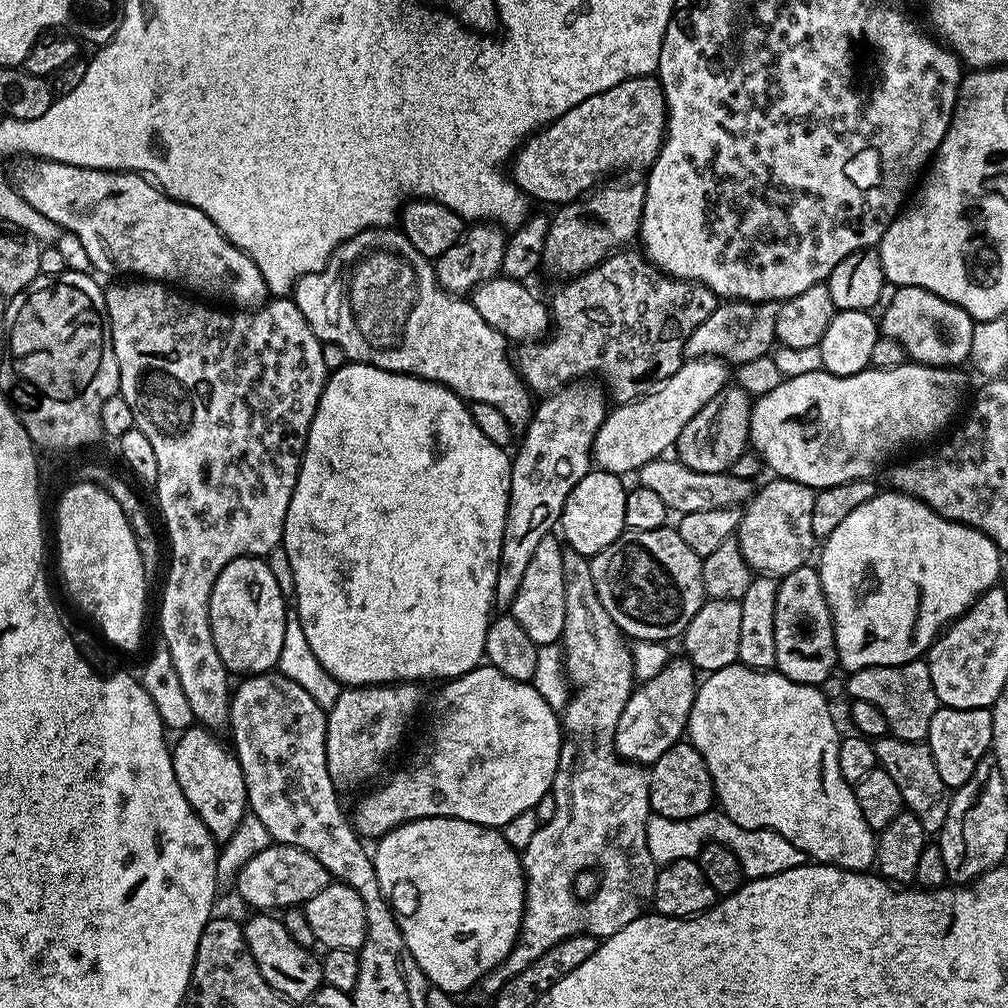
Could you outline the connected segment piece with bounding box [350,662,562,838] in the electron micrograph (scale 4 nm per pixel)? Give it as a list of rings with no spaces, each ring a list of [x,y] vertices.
[[[484,662],[480,667],[447,681],[441,688],[444,689],[432,704],[433,710],[440,712],[440,717],[436,720],[436,745],[428,761],[409,772],[396,772],[381,788],[373,787],[368,790],[373,792],[363,793],[365,796],[350,812],[352,826],[361,837],[379,838],[399,824],[409,824],[427,816],[449,816],[502,830],[510,818],[533,811],[536,803],[551,793],[560,757],[562,720],[557,709],[548,705],[531,682],[523,684],[514,678],[506,678],[502,670]]]

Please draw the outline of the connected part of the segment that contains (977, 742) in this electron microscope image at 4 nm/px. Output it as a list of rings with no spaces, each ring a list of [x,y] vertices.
[[[940,706],[930,718],[926,743],[938,768],[939,777],[947,788],[960,788],[966,782],[970,782],[970,774],[974,774],[982,757],[989,755],[992,746],[991,708],[958,710]]]

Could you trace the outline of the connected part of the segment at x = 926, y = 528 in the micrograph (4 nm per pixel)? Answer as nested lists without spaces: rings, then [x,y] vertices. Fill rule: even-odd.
[[[887,491],[862,502],[823,541],[818,552],[822,590],[832,607],[836,659],[848,674],[866,667],[910,663],[918,654],[927,653],[941,631],[963,616],[983,592],[997,587],[999,581],[1002,553],[986,534],[942,518],[942,514],[905,492]]]

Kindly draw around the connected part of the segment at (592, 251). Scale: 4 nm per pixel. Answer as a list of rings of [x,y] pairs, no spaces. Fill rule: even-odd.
[[[624,174],[617,175],[601,183],[595,190],[563,205],[560,212],[548,222],[546,250],[544,251],[543,271],[552,276],[571,278],[581,276],[606,257],[619,252],[637,239],[644,205],[644,184],[641,181],[627,180]]]

